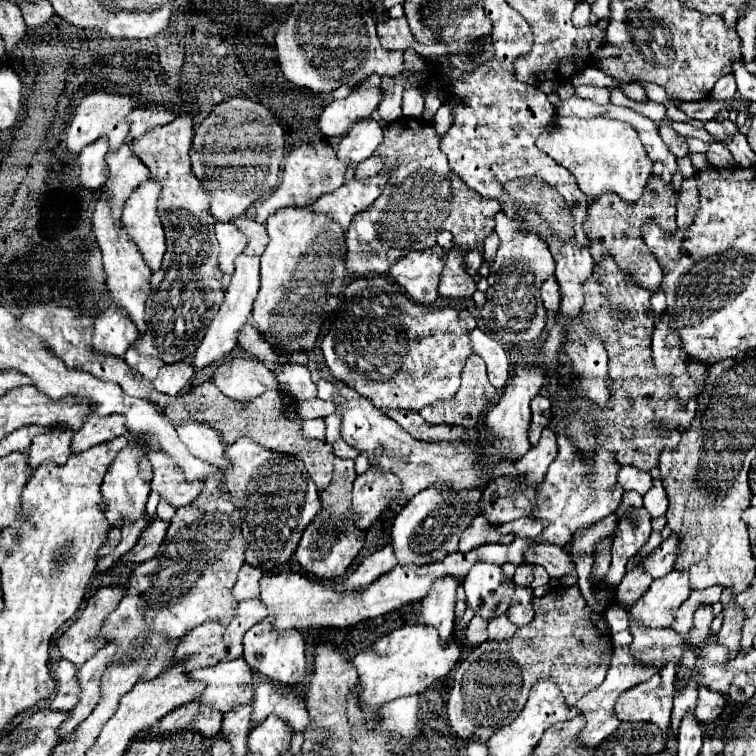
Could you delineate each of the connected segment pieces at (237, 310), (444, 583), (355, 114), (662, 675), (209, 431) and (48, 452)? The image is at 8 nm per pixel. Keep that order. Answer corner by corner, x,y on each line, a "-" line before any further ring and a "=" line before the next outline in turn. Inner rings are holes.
238,255
234,265
236,265
236,271
232,273
230,285
226,289
224,303
220,305
216,317
210,321
204,339
202,339
200,347
196,349
196,355
194,355
194,367
196,369
202,369
202,367
206,367
206,365
210,365
222,357
228,357
230,351
236,347
238,331
242,329
242,325
248,321
248,317
252,313
252,305
254,305
254,299
256,299
256,293
260,287
260,259
250,257
250,255
=
442,577
434,583
434,589
422,601
422,619
426,625
432,625
440,631
440,637
446,641
454,629
454,605
458,581
454,577
=
372,75
368,79
368,85
360,87
344,99
328,103
318,119
320,131
330,139
344,137
356,121
372,117
372,113
380,105
380,91
376,87
376,81
378,77
=
664,665
646,683
640,683
620,695
614,713
620,721
650,721
666,731
670,725
674,697
674,665
=
186,421
186,423
176,425
176,431
192,455
198,455
198,459
214,465
220,471
226,469
226,465
228,465
228,461
224,457
226,443
210,425
=
58,425
52,427
52,433
36,435
30,447
30,455
28,455
30,467
36,469
46,459
54,459
58,465
64,465
68,457
72,455
72,449
70,449
72,435
74,431
58,429

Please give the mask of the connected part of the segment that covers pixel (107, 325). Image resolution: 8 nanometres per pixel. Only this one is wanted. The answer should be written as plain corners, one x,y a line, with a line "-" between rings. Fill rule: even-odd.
110,305
100,317
96,317
96,329
92,347
98,353
124,357
126,349
140,337
134,323
128,317
118,313
116,305

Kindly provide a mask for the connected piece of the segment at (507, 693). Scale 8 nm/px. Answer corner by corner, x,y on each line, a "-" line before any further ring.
578,585
554,587
544,597
534,597
532,605
536,615
530,625
520,627
512,639
484,641
482,645
466,651
462,661
456,665
454,687
448,699
448,721
458,737
468,741
488,741
498,729
506,727
510,721
514,721
514,717
518,717
526,705
530,687
538,677
552,677
560,685
560,691
570,705
574,705
582,695
604,681
614,651
604,611
592,609
580,593

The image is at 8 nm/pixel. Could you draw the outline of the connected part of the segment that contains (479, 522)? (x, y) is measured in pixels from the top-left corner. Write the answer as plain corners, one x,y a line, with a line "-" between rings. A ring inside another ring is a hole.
478,515
474,517
472,525
462,531
458,551
470,551
472,547
486,545
486,543
510,543
510,541
514,541
514,535
502,535
498,525
490,525
490,521

